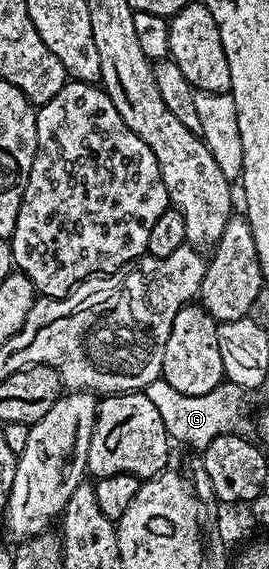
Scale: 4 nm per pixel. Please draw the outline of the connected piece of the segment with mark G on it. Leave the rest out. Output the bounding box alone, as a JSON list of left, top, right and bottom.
[144,377,251,452]

